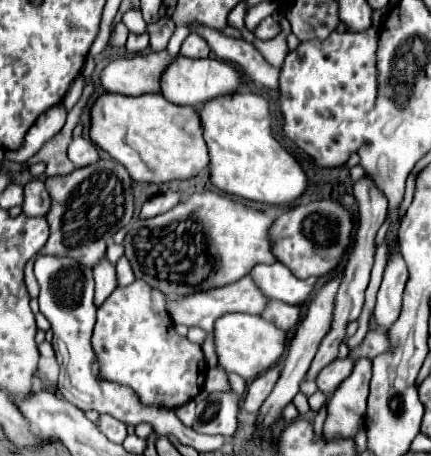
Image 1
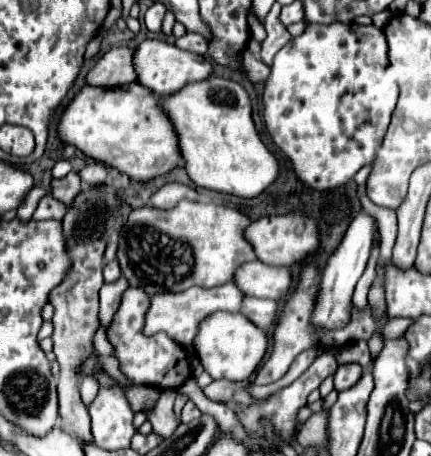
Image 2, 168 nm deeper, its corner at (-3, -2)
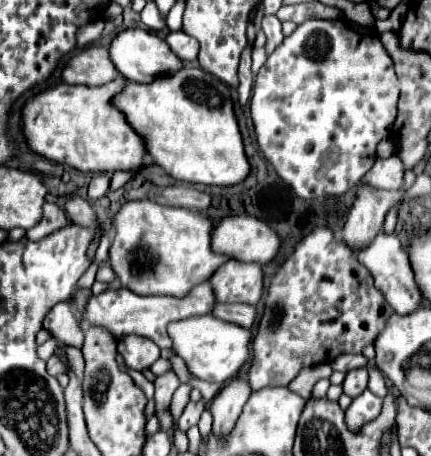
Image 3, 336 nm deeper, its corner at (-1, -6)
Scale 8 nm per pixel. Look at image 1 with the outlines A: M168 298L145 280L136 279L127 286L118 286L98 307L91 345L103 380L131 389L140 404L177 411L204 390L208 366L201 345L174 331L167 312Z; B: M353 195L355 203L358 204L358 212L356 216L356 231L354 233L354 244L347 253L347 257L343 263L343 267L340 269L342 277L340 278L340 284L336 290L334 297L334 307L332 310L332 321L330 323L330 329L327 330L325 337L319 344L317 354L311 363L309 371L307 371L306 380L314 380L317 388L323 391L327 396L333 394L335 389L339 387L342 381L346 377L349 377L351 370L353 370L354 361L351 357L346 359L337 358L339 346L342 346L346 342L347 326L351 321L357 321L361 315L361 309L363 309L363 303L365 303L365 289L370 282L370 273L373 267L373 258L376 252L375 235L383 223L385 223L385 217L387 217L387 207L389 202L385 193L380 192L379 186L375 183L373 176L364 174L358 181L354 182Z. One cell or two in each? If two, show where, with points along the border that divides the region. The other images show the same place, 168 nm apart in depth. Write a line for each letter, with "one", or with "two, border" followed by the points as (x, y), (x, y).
A: one
B: two, border (336, 358), (329, 362), (314, 379)

